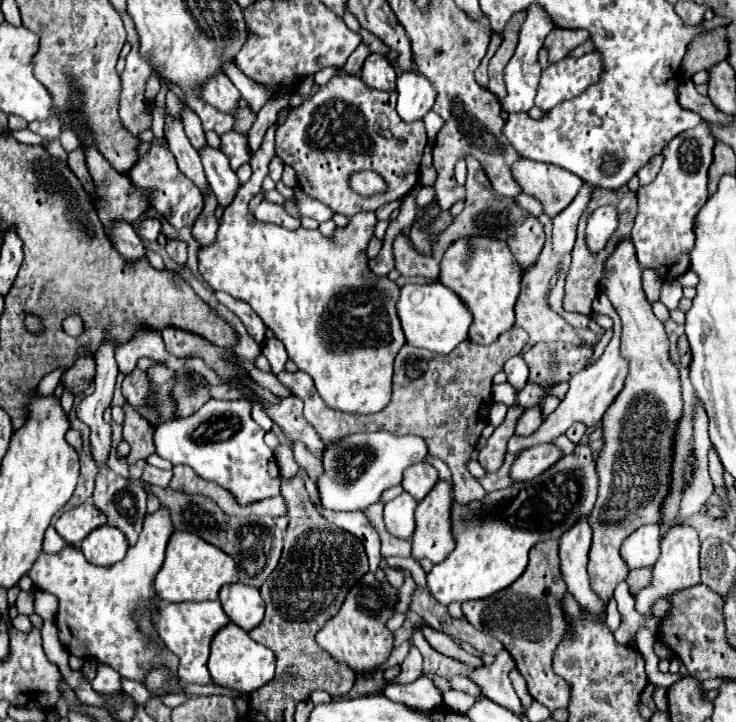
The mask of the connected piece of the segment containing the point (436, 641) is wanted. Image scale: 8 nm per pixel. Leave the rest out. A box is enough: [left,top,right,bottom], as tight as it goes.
[420,626,484,668]

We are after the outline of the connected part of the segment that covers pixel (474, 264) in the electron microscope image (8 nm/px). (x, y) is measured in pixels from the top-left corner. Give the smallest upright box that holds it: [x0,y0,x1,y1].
[440,238,522,344]

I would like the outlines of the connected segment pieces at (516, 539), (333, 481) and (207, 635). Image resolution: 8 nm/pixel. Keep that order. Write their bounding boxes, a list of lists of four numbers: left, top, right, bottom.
[[426,438,596,606],[318,430,428,510],[156,600,230,684]]

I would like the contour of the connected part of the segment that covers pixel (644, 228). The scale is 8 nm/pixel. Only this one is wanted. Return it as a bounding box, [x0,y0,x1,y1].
[632,124,714,282]

